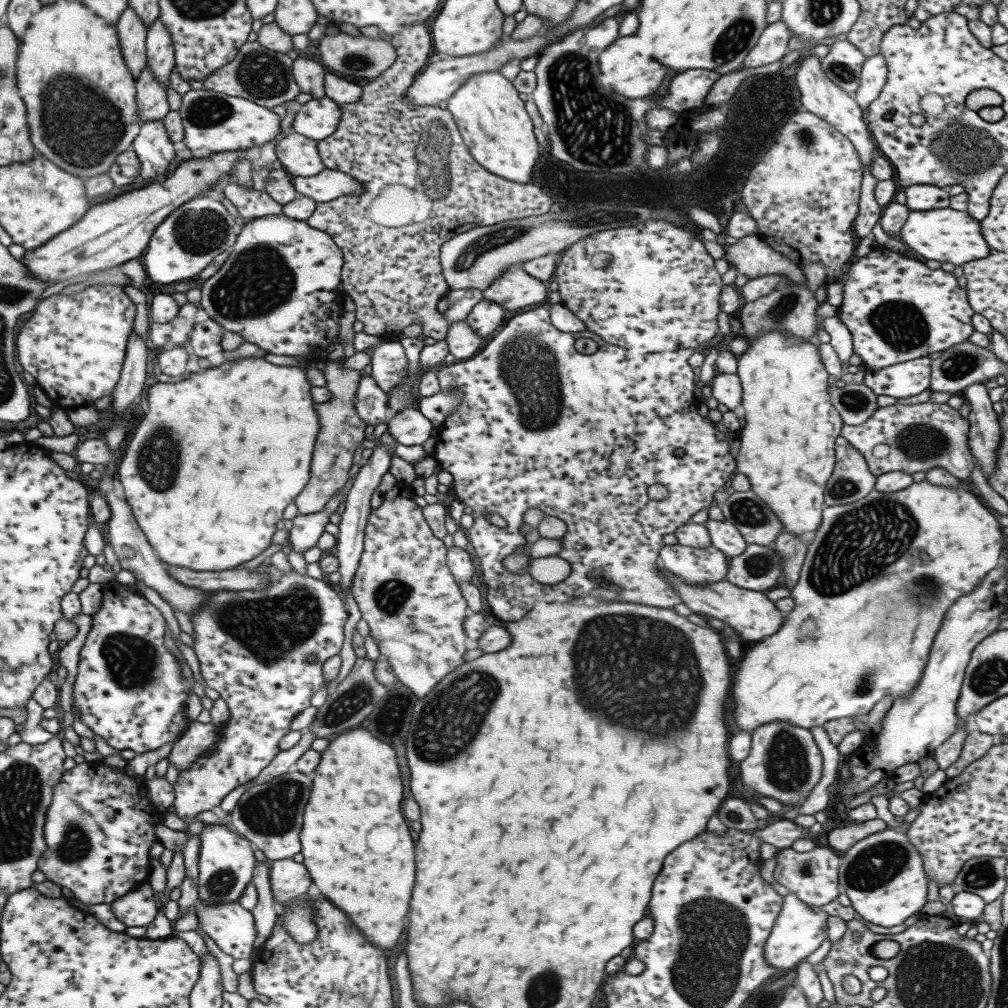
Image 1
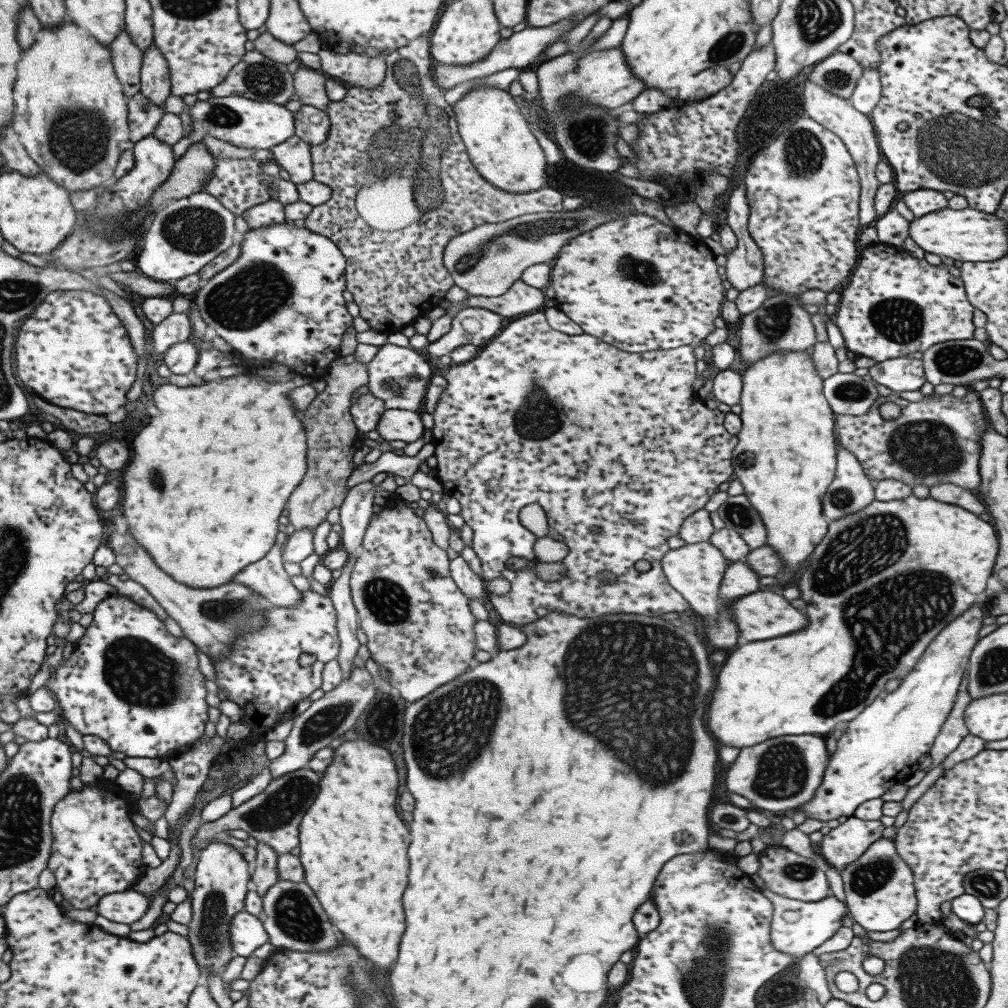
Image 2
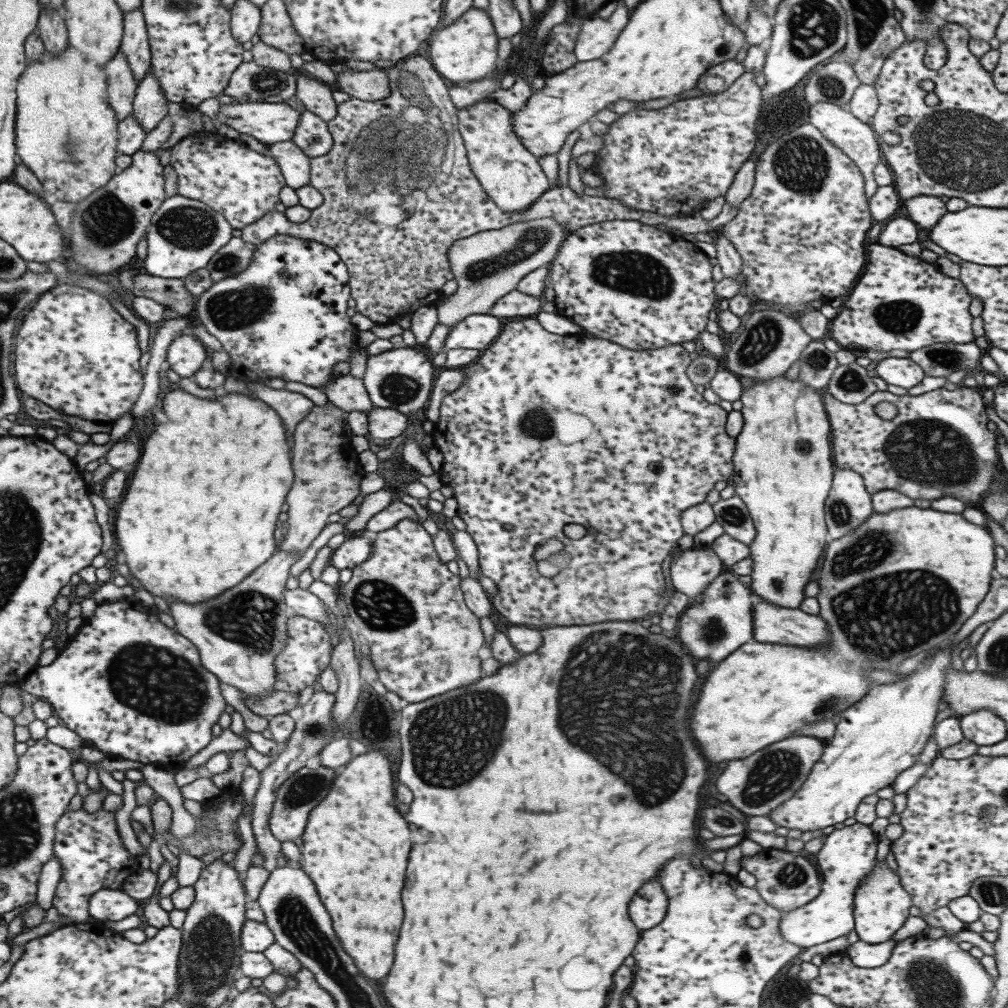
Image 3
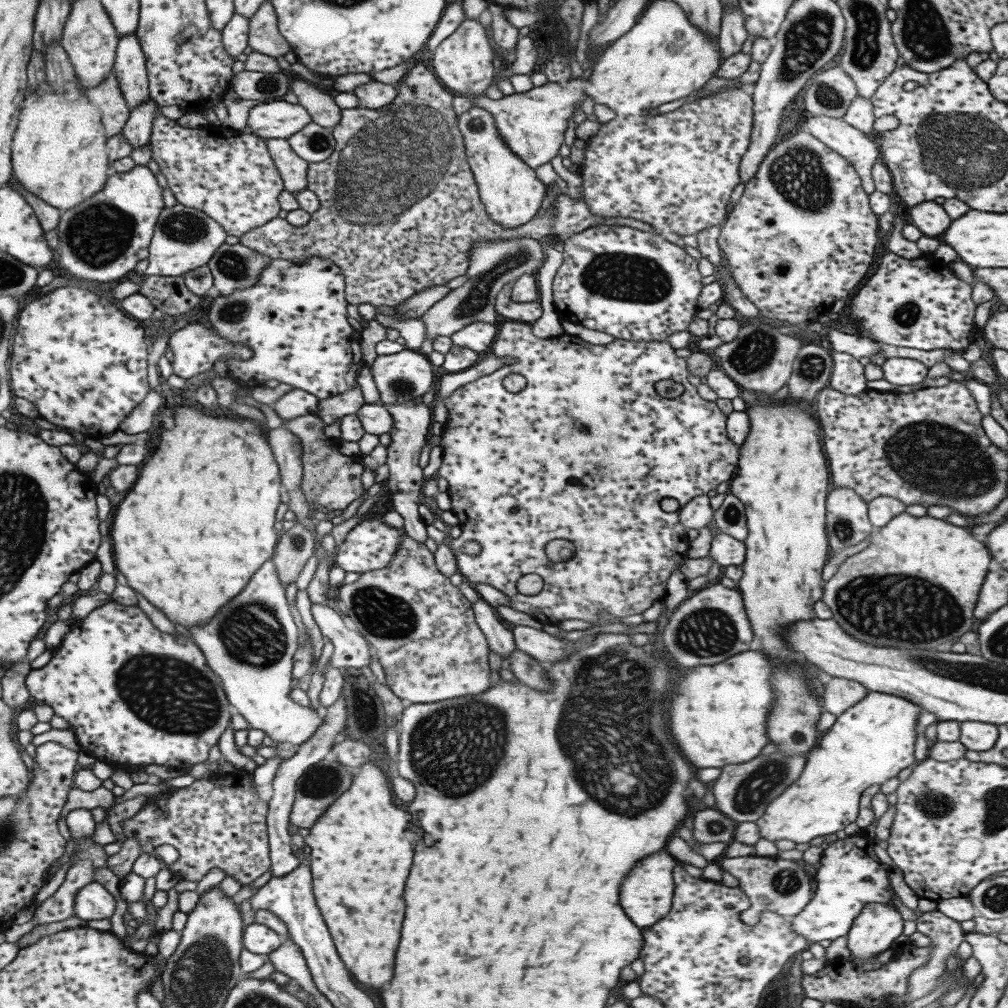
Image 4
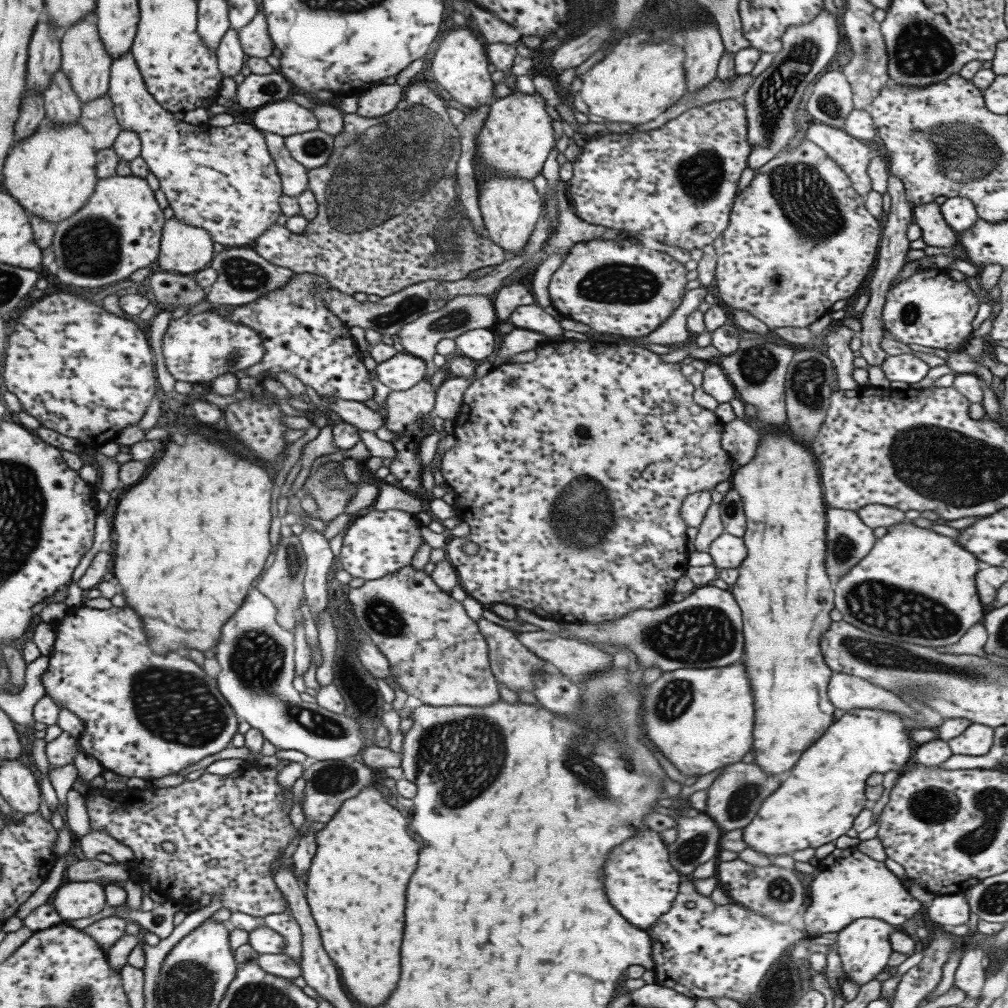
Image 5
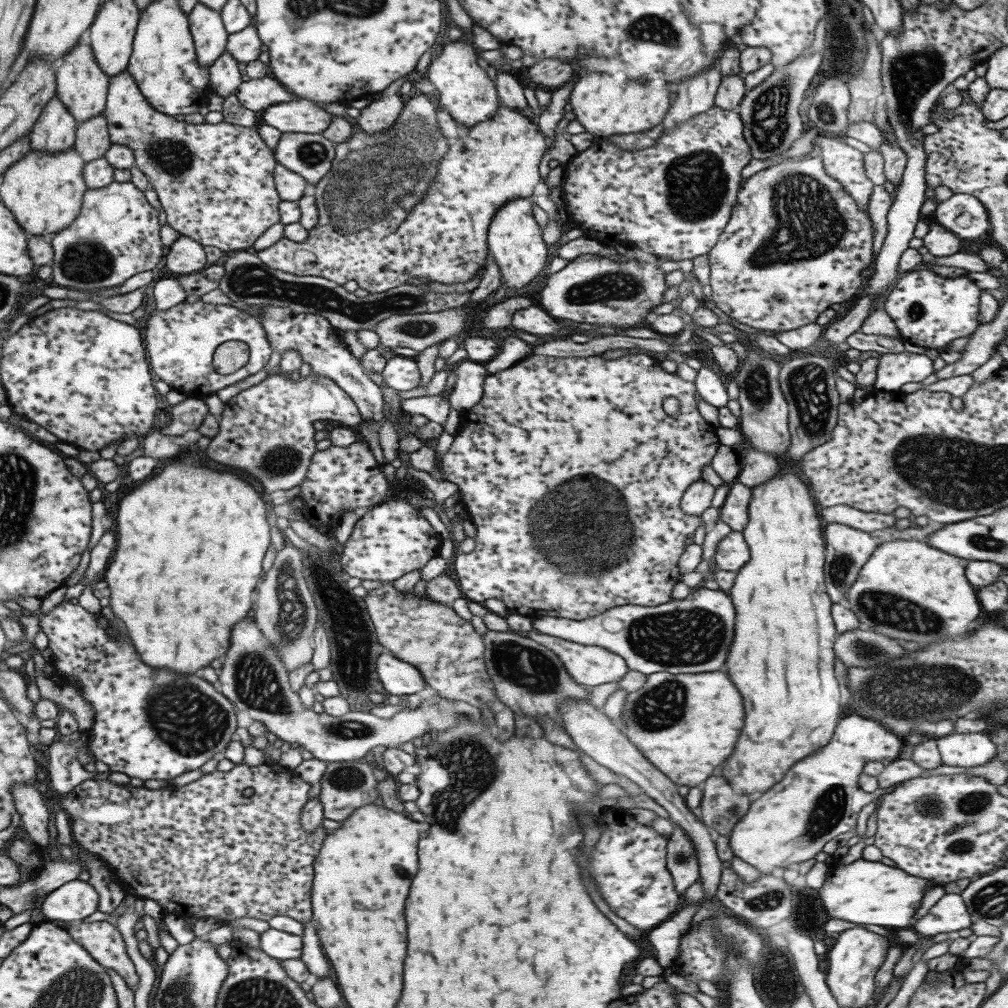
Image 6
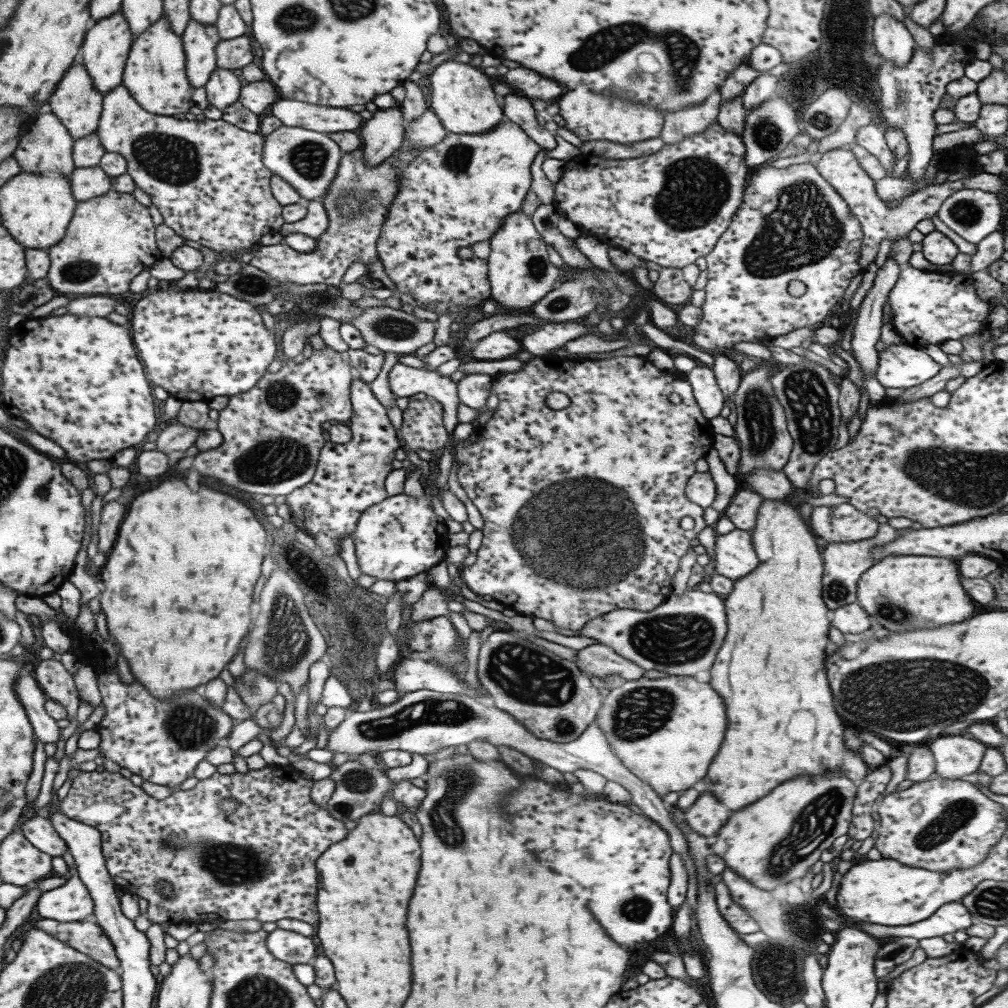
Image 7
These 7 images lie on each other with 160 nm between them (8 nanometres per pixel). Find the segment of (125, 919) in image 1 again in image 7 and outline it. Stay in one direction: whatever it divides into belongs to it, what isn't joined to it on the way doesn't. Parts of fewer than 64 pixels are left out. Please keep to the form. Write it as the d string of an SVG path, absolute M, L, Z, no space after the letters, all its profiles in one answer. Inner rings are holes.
M71 878L60 888L43 893L36 909L43 919L75 923L92 914L93 906L93 900L86 886L79 878Z

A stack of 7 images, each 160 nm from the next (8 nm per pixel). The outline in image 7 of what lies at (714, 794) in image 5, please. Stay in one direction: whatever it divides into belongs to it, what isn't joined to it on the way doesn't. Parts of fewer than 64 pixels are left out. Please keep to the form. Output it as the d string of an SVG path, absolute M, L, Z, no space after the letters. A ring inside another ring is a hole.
M709 792L700 793L691 803L689 808L681 814L681 820L687 824L687 828L691 828L695 834L701 835L703 838L707 836L715 836L719 834L719 830L723 827L723 823L727 821L727 808Z

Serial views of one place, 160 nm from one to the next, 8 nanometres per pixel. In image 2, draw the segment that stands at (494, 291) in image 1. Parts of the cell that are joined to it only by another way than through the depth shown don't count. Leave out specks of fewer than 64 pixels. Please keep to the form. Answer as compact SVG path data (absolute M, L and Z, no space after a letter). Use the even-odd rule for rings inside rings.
M520 278L501 295L496 297L469 296L464 306L469 308L484 308L499 316L517 316L541 310L546 297L541 289L525 284Z

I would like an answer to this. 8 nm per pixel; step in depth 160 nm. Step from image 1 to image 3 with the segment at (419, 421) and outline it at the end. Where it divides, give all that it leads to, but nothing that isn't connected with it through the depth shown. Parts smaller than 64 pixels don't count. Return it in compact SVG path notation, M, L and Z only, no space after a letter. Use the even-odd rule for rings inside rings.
M371 408L367 413L368 432L375 441L395 442L405 432L407 418L391 408Z

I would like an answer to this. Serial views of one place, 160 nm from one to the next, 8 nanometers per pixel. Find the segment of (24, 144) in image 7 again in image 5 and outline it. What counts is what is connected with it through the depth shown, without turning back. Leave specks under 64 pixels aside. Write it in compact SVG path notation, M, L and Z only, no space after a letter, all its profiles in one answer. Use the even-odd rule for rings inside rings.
M62 69L53 75L51 84L43 95L47 109L45 121L51 126L67 126L80 117L82 102L76 95L71 79Z

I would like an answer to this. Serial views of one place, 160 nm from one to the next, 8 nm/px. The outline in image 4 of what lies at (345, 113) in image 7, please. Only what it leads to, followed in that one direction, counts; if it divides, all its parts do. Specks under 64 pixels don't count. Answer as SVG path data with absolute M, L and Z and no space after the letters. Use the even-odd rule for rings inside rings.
M279 99L257 103L247 115L251 133L264 140L287 139L311 122L308 112L300 104Z

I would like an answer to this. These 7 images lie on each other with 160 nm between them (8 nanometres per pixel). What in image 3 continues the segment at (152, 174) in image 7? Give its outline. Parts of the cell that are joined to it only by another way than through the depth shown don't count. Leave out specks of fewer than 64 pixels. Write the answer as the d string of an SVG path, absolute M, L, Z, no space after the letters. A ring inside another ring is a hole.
M140 6L125 14L121 50L132 68L136 84L138 84L150 68L150 48ZM197 131L170 143L167 152L168 164L173 167L176 174L176 194L198 200L215 212L220 212L232 229L241 230L246 224L254 223L261 215L273 210L274 204L278 202L278 192L285 185L280 168L275 160L269 157L268 152L257 153L239 141L230 141L218 134Z

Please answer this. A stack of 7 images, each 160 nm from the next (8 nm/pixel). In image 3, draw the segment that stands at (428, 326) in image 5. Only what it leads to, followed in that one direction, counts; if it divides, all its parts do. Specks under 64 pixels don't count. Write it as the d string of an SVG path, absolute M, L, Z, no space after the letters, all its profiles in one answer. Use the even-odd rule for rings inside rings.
M545 216L454 240L447 249L446 261L456 282L456 291L452 295L443 295L437 301L437 323L451 328L466 316L489 313L491 305L515 289L518 281L528 272L548 267L565 238L565 232L554 218Z

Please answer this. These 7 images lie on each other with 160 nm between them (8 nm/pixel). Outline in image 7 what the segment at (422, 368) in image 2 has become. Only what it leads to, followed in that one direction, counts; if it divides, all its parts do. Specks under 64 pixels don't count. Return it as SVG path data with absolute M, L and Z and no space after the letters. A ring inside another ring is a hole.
M396 363L387 374L387 384L397 398L409 397L423 392L427 398L437 401L443 407L443 426L447 434L452 434L458 423L456 409L458 397L456 393L457 376L441 377L438 370L428 371L409 368Z

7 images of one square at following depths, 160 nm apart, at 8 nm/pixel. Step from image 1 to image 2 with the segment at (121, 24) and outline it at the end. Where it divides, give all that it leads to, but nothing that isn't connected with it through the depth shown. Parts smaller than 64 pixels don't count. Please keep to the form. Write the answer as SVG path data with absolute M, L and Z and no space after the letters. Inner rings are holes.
M126 28L119 32L107 46L115 76L128 99L140 90L142 52L132 41Z

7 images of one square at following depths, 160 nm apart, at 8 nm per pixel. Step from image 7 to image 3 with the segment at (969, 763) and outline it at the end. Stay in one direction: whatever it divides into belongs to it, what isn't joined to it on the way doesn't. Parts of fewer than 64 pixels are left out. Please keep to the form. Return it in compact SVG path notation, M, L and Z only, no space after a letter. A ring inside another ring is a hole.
M987 708L969 711L958 721L962 735L977 746L991 746L1006 737L1006 722Z

